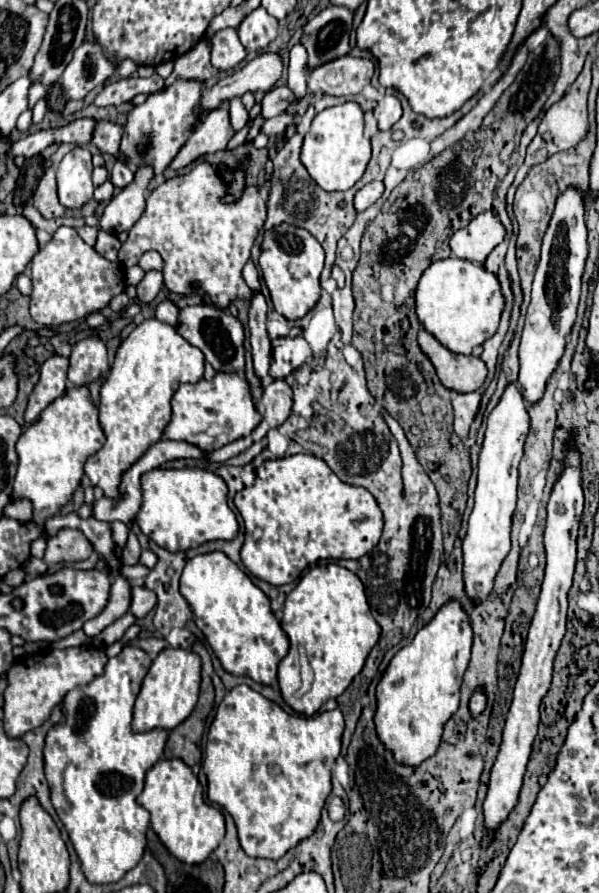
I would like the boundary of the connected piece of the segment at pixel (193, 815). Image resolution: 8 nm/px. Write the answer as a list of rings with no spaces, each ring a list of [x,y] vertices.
[[[178,758],[156,762],[148,774],[138,804],[150,812],[150,826],[168,848],[184,864],[204,862],[222,842],[224,836],[224,816],[220,810],[210,808],[204,802],[202,786],[192,770]]]

